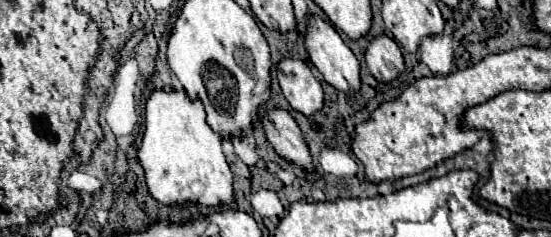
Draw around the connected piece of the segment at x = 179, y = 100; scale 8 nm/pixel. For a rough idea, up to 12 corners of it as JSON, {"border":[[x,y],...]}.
{"border":[[155,89],[139,161],[167,205],[221,205],[233,175],[199,99]]}

